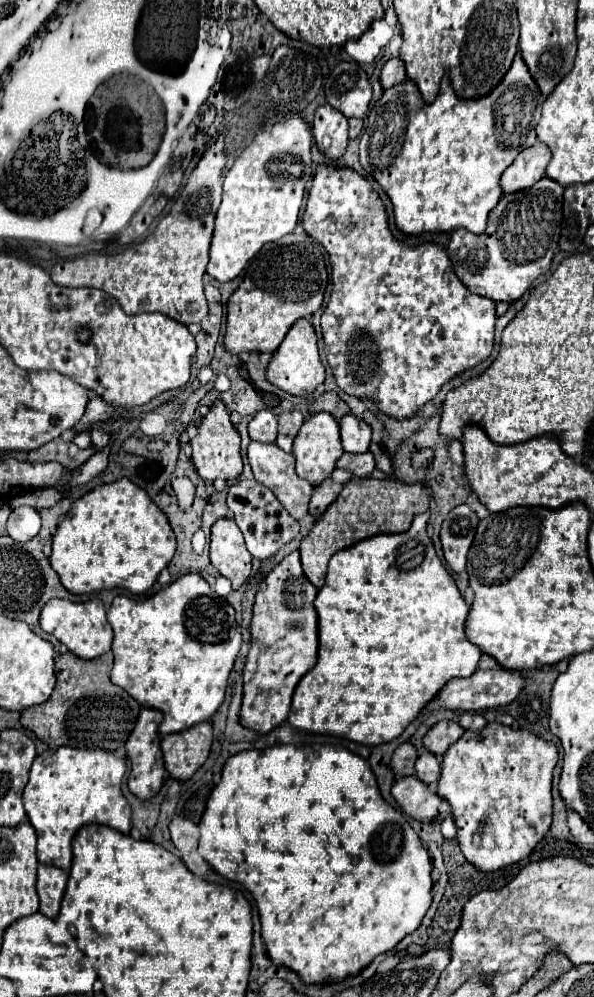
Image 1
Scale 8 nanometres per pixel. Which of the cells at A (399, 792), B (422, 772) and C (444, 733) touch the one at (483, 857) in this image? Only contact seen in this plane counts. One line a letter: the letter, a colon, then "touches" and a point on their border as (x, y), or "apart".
A: touches (439, 796)
B: touches (439, 776)
C: touches (452, 744)

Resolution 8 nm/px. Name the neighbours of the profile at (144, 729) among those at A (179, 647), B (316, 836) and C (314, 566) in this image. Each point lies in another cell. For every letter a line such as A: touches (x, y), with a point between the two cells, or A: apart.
A: touches (160, 721)
B: apart
C: apart

